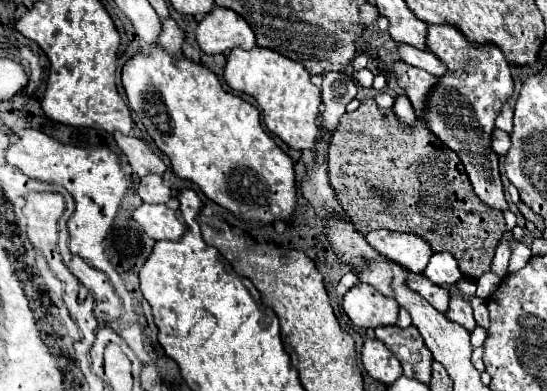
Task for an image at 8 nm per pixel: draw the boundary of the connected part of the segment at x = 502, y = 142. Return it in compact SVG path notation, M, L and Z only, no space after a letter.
M494 130L492 132L492 150L498 154L498 156L504 156L506 152L508 152L508 148L510 148L510 136L506 134L506 132L502 132L502 130Z

